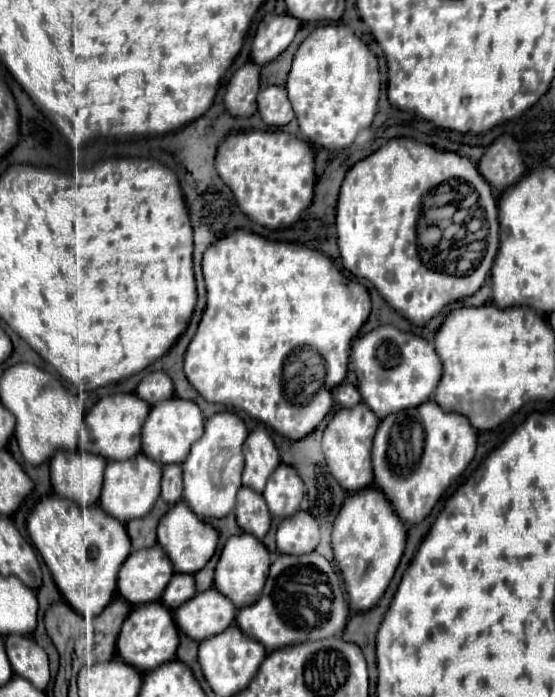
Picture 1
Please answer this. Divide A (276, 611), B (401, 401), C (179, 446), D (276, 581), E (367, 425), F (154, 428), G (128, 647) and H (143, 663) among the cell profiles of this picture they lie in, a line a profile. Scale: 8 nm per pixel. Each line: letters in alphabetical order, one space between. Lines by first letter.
A D
B
C F
E
G H

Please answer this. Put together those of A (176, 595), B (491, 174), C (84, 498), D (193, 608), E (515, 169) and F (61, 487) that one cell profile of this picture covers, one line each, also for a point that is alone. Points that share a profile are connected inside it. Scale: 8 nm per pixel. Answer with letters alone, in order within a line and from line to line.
A
B E
C F
D

